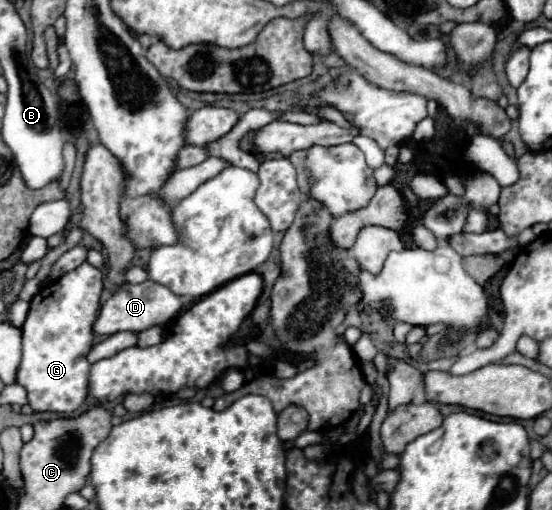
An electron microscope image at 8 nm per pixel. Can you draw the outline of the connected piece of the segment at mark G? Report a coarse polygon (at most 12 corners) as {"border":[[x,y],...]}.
{"border":[[102,273],[42,287],[16,383],[34,411],[86,399]]}

